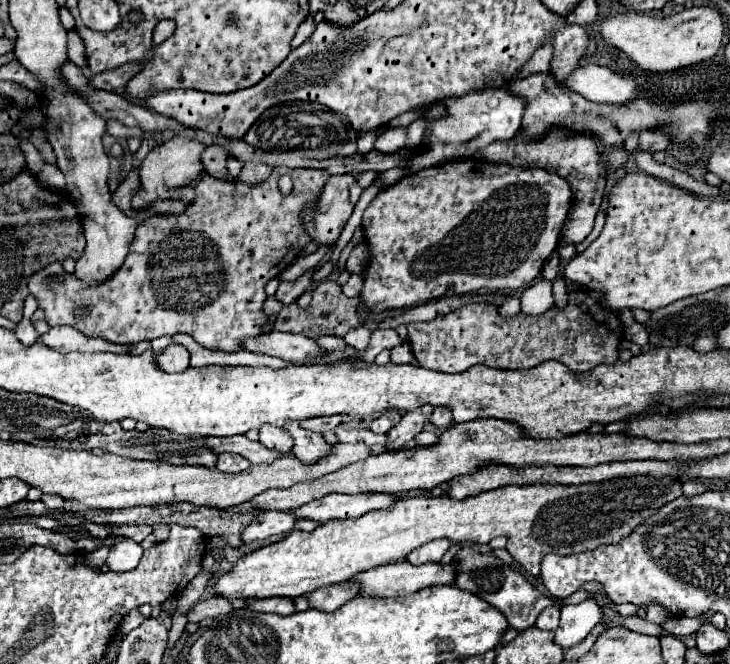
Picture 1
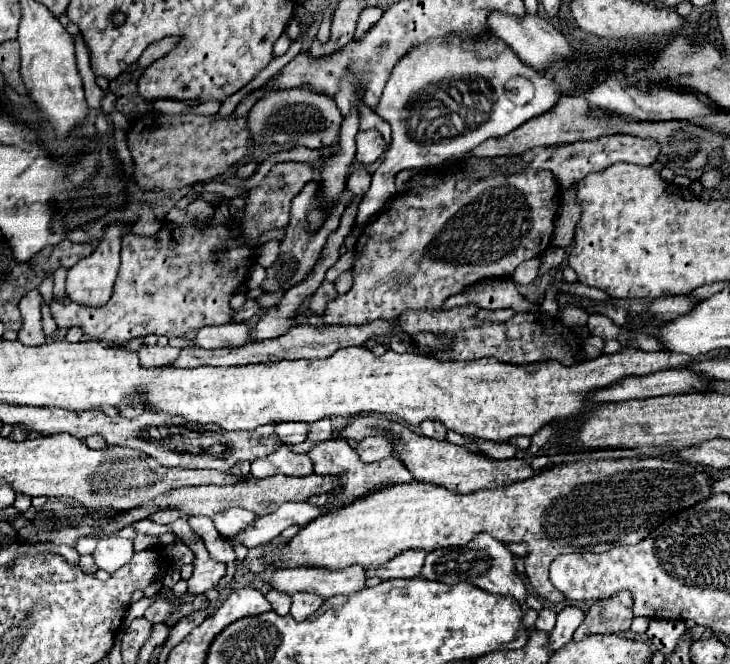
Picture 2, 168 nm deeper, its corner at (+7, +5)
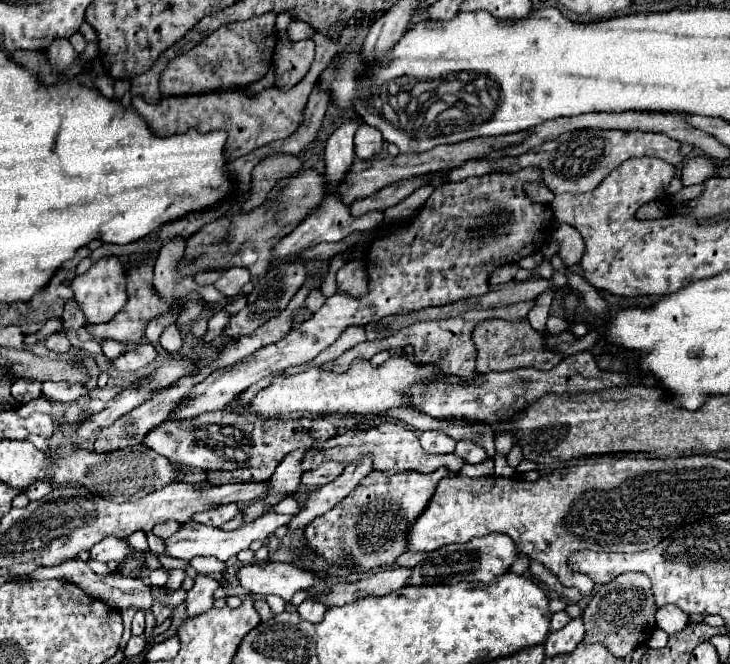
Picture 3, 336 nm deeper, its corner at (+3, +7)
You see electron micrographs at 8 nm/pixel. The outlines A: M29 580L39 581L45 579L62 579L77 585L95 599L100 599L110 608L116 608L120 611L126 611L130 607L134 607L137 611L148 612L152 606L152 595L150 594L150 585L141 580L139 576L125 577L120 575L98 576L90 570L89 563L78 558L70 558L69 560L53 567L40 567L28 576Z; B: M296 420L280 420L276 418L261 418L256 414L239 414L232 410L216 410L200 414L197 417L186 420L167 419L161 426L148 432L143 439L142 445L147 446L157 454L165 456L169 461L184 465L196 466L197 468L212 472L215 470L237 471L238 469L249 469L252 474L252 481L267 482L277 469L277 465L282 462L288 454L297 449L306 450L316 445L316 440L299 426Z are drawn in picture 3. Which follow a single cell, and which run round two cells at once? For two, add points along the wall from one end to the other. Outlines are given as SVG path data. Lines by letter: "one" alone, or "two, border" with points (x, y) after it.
A: one
B: one

